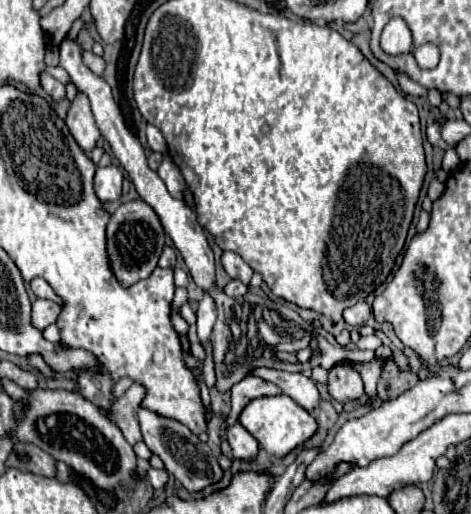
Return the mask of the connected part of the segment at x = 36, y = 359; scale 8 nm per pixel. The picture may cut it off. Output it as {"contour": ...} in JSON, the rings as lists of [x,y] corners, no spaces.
{"contour":[[[39,353],[27,355],[27,363],[29,363],[29,367],[37,369],[43,377],[47,377],[47,379],[53,379],[55,377],[55,371],[53,369],[47,369],[47,363],[45,363],[45,359]]]}

